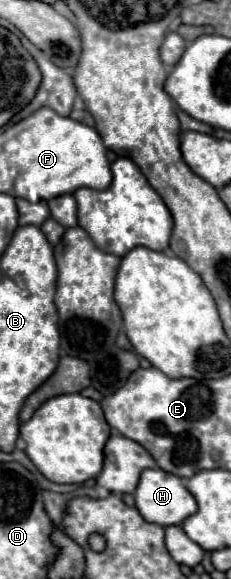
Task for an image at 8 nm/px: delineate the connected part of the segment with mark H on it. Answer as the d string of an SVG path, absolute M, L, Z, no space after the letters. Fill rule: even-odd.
M161 468L145 470L133 496L141 516L159 526L181 524L187 516L197 512L195 498L183 480Z

